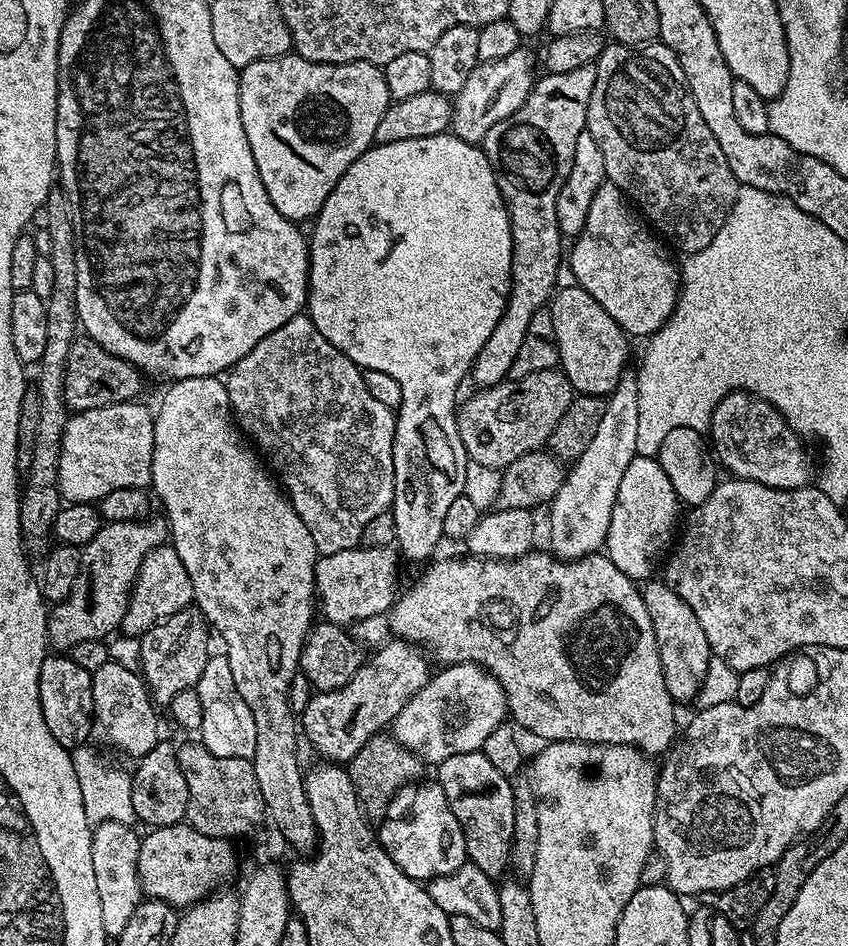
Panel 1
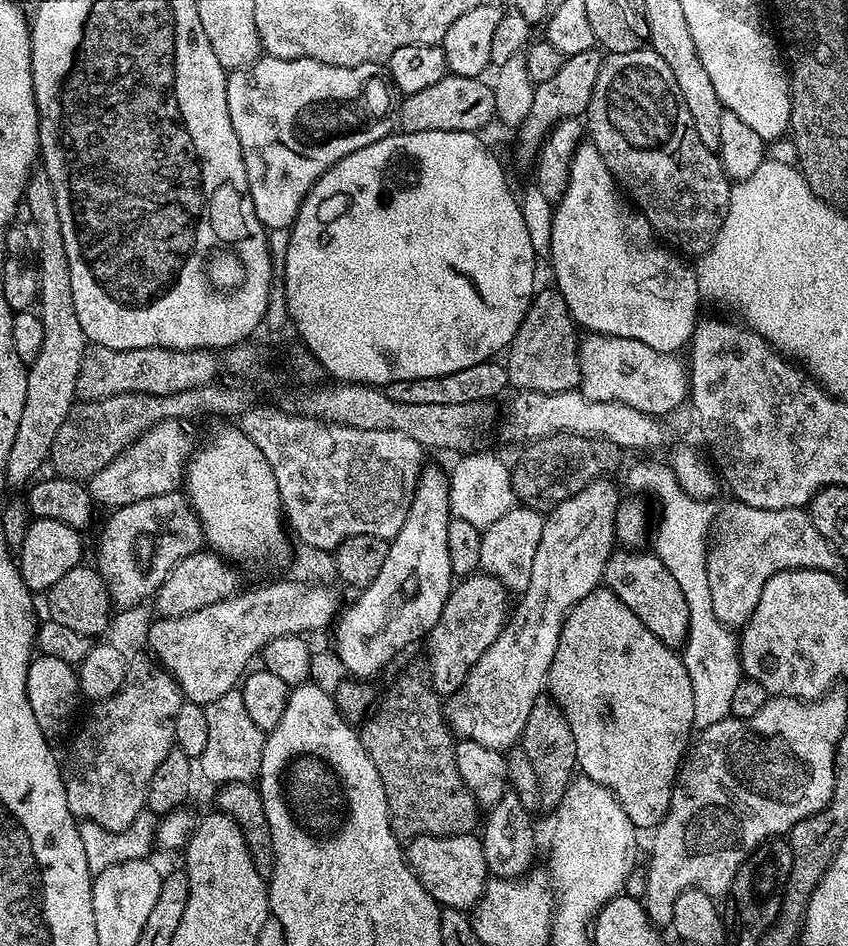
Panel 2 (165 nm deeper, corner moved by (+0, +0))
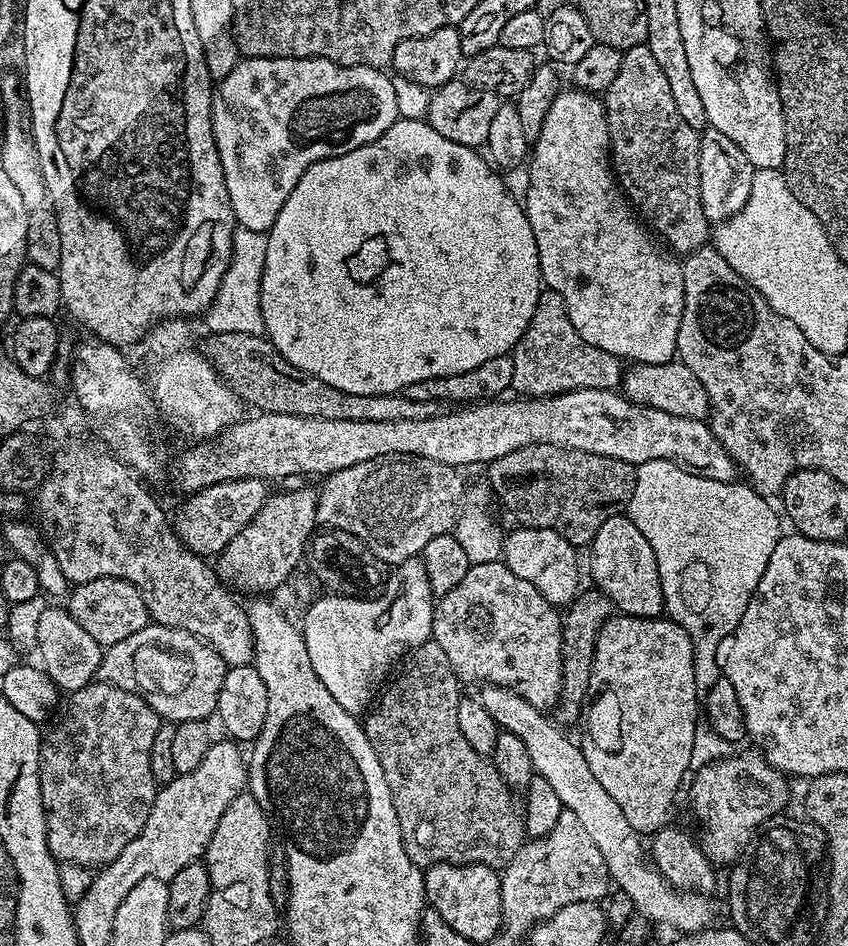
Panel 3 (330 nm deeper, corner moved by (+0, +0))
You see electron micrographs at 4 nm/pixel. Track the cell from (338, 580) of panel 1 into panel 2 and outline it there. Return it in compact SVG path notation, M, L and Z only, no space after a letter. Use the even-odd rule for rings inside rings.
M286 578L252 590L243 589L230 599L190 614L155 619L146 644L151 655L175 677L183 697L189 703L206 706L233 691L252 658L274 638L327 629L342 608L339 594L330 587Z

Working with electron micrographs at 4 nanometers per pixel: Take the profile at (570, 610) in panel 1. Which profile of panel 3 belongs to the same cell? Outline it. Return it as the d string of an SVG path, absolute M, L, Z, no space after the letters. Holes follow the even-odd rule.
M613 614L600 627L598 642L594 646L594 666L590 670L588 699L582 713L584 737L579 737L578 743L584 749L586 762L590 762L590 770L594 773L594 778L598 778L598 783L604 787L606 794L610 794L610 798L614 798L614 802L618 802L618 806L622 806L622 814L626 814L626 822L630 822L630 826L634 826L636 832L655 834L658 829L669 827L671 820L668 819L671 818L672 807L676 804L676 791L679 790L684 775L686 775L686 780L690 772L690 749L694 746L694 730L701 712L702 700L697 693L694 682L694 652L690 638L686 634L686 630L682 630L682 626L678 626L670 618L651 620L650 618Z

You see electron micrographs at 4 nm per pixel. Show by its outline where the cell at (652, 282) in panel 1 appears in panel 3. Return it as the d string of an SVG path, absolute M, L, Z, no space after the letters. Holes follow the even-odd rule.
M562 90L554 98L526 164L528 189L522 203L530 230L534 230L534 242L538 242L540 279L562 294L574 330L590 346L598 346L624 362L665 364L677 355L678 326L684 309L684 269L671 251L660 249L652 241L653 233L641 223L618 187L612 171L603 99L590 92L571 91Z

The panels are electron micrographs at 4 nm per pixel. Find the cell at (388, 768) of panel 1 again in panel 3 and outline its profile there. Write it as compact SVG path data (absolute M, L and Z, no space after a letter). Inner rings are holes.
M434 639L428 640L412 649L403 664L400 677L379 693L374 707L363 717L362 727L370 746L374 746L374 754L378 754L378 762L382 762L408 863L420 870L432 864L485 864L502 870L526 843L521 805L512 789L502 782L502 774L498 774L491 759L478 754L458 727L462 685L442 646Z

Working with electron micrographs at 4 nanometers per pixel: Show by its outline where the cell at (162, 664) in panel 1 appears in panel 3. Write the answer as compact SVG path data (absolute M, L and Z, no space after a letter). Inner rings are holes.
M93 682L82 690L71 693L67 697L68 709L64 712L64 717L52 728L52 733L43 737L40 745L40 785L42 786L42 806L44 807L44 817L46 818L46 842L50 854L57 862L76 864L79 866L103 866L109 864L146 826L146 818L150 818L150 806L154 806L154 798L158 791L158 785L150 770L150 746L154 746L154 734L158 734L162 719L155 710L145 702L137 693L130 693L118 686Z

